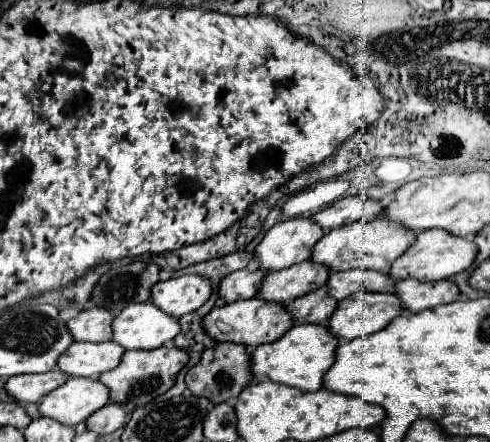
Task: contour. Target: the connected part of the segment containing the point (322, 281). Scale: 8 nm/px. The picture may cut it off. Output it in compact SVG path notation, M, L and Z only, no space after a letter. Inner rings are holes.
M313 260L293 264L293 268L269 272L261 284L259 296L273 302L291 302L327 284L329 268Z

